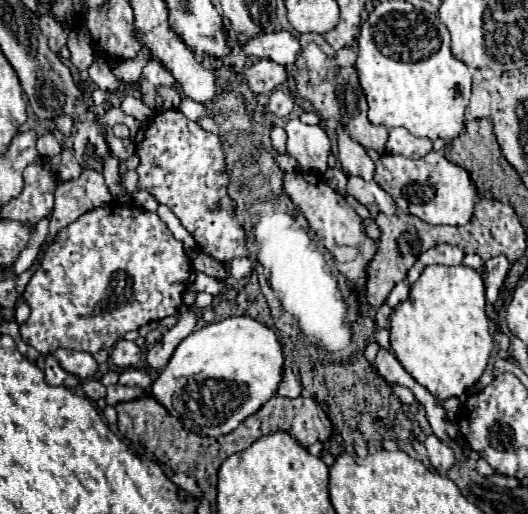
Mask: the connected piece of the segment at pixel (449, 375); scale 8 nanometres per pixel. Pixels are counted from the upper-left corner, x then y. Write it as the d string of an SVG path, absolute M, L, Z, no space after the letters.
M463 264L427 266L411 286L409 300L395 308L389 332L399 364L437 400L463 396L485 372L493 350L481 274Z

